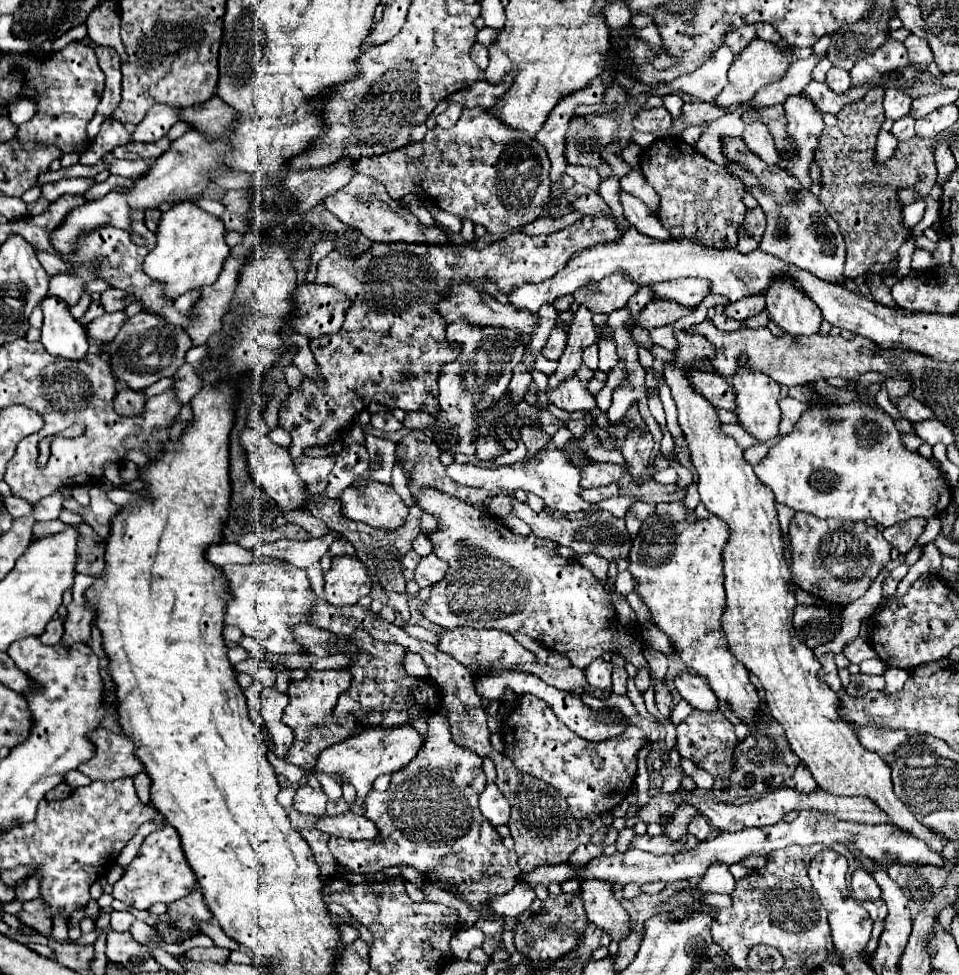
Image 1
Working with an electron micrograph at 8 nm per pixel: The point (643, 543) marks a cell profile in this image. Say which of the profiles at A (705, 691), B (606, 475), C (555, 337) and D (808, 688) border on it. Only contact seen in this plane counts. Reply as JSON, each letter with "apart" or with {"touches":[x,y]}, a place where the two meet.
{"A":{"touches":[707,684]},"B":"apart","C":"apart","D":{"touches":[725,596]}}

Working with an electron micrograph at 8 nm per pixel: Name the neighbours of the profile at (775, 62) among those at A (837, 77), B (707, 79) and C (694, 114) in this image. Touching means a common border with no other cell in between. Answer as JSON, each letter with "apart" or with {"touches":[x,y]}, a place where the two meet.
{"A":"apart","B":{"touches":[727,79]},"C":{"touches":[720,106]}}

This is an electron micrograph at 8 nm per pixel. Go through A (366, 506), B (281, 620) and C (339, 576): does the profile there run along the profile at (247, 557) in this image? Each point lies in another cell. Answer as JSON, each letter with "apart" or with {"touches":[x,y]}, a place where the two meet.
{"A":"apart","B":{"touches":[247,563]},"C":"apart"}

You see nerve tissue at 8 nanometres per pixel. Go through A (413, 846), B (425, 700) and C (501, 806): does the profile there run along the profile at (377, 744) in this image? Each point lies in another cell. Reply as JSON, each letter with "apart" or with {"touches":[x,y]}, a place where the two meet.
{"A":{"touches":[412,758]},"B":{"touches":[400,724]},"C":"apart"}

